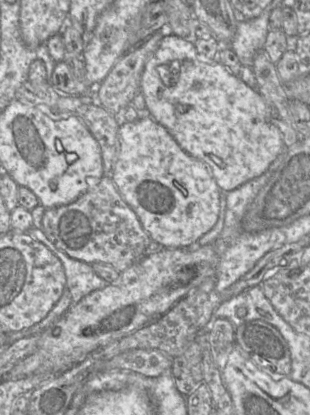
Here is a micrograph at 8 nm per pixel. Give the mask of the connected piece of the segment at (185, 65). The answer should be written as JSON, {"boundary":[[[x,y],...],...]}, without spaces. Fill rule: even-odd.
{"boundary":[[[175,35],[164,36],[159,47],[147,60],[141,80],[141,92],[145,98],[146,109],[150,116],[159,124],[164,126],[173,136],[178,145],[190,156],[203,161],[210,168],[212,175],[222,192],[236,189],[240,185],[262,175],[275,160],[275,158],[285,149],[282,135],[279,129],[270,121],[269,110],[257,89],[252,89],[246,85],[239,76],[233,75],[218,60],[210,61],[204,55],[197,52],[194,43]]]}

